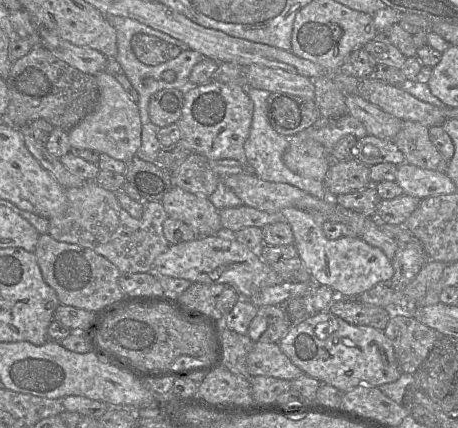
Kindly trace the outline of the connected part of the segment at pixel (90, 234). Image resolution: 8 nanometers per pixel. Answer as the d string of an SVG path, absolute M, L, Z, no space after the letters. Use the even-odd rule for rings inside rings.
M85 181L80 187L67 188L65 194L67 198L66 210L63 214L49 219L48 234L53 239L89 248L109 260L121 273L147 273L153 271L154 260L170 245L163 233L163 222L168 214L161 202L143 202L143 215L136 219L121 207L114 192L100 187L95 181Z

